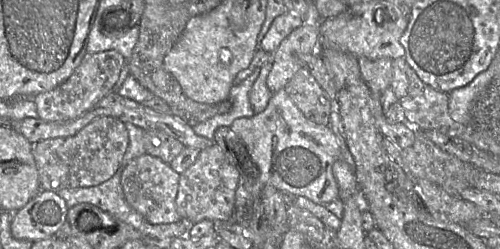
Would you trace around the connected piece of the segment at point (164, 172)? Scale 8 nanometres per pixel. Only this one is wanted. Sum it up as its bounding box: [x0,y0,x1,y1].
[121,154,182,224]

